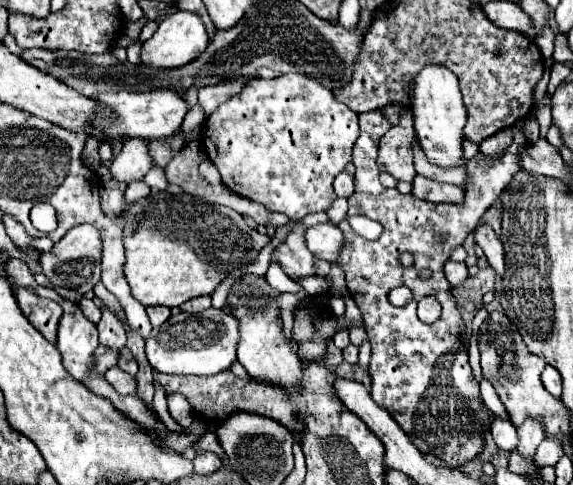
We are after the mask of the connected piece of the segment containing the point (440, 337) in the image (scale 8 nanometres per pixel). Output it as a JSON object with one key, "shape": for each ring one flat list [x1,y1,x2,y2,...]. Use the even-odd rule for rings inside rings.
{"shape":[[544,68,544,76,534,88,534,106,530,114,510,128,514,132,514,142,498,158,484,158,484,154,478,154,466,162,470,180,464,188,466,198,458,206,434,206,430,202,414,198,412,194,400,194,396,188,382,186,376,156,378,142,390,128,390,122,382,116,380,110,360,114,360,136,352,148,352,162,356,166,356,190,348,198,348,216,362,214,370,220,376,220,382,224,384,232,378,240,370,242,358,236,350,228,348,220,342,220,338,228,344,234,344,246,340,250,338,264,346,272,348,290,356,306,360,308,364,326,370,334,370,394,378,406,384,406,390,412,390,416,398,422,398,426,418,446,420,452,432,454,452,468,466,464,482,450,484,442,480,434,488,412,482,406,478,382,474,380,468,364,468,354,458,340,464,324,458,306,452,300,452,290,442,266,450,258,452,246,464,244,466,236,478,226,482,214,506,190,514,174,522,170,520,154,528,146,522,124,536,118,536,104,546,96,548,80,550,70],[402,252,414,254,412,268,400,266,398,256],[422,268,432,270,432,278,426,282,418,278,418,272],[396,286,408,286,414,294,412,302,404,308,392,306,386,298,388,292],[424,296,432,296,442,304,442,316,434,324,424,324,416,316,416,304]]}

